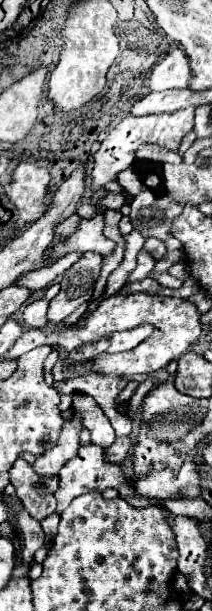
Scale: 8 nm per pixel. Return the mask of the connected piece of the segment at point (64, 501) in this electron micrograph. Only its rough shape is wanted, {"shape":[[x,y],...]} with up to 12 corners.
{"shape":[[81,445],[60,470],[57,515],[75,497],[107,487],[133,495],[103,449]]}

